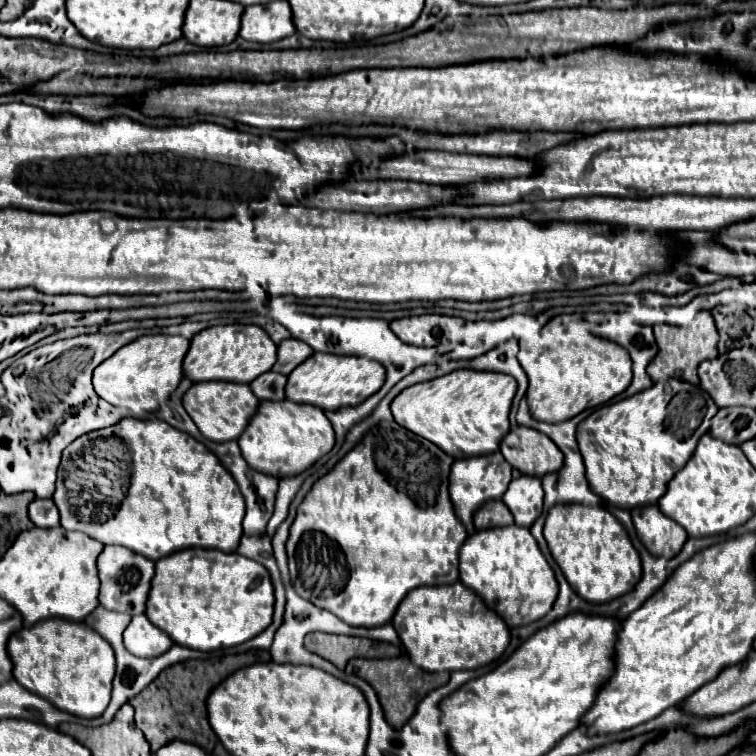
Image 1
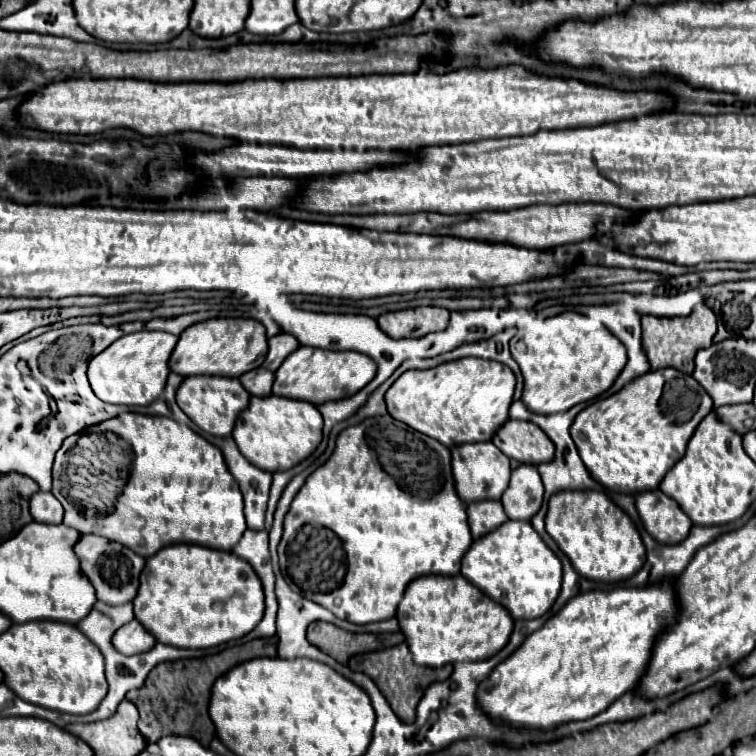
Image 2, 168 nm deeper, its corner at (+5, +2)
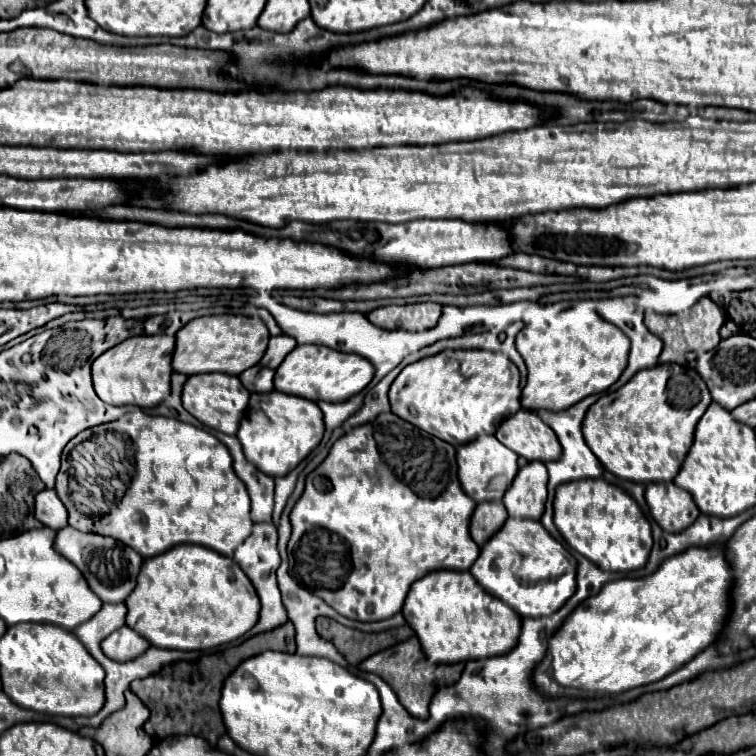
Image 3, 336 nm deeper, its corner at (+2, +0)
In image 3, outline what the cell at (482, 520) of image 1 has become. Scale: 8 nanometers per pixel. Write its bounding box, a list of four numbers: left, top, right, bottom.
[471,502,507,546]

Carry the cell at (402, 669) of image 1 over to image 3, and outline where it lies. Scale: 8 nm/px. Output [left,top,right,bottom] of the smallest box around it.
[359,638,463,718]

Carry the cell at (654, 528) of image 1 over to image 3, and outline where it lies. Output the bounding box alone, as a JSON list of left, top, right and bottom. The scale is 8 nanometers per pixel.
[645,482,701,534]

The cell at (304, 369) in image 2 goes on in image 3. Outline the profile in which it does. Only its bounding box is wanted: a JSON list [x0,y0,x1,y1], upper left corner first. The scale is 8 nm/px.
[275,346,373,402]

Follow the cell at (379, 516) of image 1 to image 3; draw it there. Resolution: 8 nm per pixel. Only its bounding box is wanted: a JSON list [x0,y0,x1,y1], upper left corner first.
[287,414,479,622]

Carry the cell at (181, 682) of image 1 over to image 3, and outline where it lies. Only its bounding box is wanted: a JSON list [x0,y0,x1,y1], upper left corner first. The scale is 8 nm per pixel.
[131,622,295,746]

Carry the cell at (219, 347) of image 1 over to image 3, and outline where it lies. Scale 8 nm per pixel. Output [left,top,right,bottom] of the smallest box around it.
[173,316,269,376]

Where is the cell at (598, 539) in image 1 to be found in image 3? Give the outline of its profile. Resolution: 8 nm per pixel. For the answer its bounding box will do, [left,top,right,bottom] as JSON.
[553,478,653,572]

